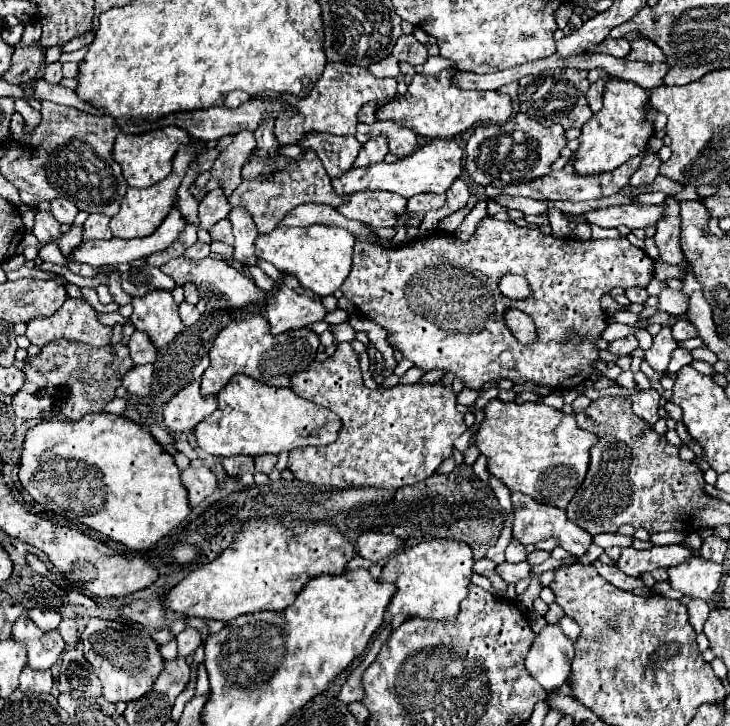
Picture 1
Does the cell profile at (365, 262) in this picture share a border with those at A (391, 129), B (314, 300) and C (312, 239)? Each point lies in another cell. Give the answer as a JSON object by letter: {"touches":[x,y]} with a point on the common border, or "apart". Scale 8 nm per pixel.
{"A":"apart","B":"apart","C":{"touches":[351,265]}}

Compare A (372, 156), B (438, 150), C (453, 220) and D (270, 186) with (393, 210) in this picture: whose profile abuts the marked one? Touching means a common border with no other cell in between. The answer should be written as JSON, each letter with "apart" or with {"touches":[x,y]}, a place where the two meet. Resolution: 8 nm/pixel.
{"A":"apart","B":{"touches":[379,190]},"C":"apart","D":{"touches":[346,203]}}

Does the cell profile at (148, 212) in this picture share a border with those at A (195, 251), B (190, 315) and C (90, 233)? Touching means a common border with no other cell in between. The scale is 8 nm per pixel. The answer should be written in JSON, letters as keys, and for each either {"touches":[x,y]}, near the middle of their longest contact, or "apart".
{"A":"apart","B":"apart","C":{"touches":[110,227]}}

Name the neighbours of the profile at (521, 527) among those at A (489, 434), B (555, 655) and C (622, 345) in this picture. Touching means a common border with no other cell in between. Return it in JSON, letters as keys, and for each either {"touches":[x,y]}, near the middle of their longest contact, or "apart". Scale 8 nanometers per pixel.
{"A":{"touches":[537,500]},"B":"apart","C":"apart"}

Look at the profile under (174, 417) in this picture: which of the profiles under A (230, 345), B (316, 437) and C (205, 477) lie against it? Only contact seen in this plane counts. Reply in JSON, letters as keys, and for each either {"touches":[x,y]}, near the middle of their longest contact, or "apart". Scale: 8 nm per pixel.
{"A":{"touches":[201,392]},"B":{"touches":[209,414]},"C":"apart"}

